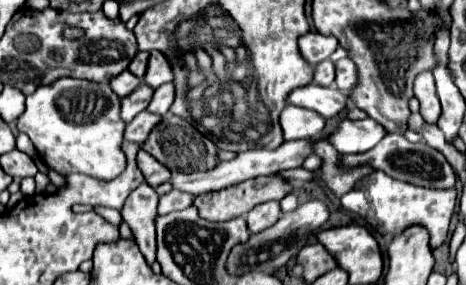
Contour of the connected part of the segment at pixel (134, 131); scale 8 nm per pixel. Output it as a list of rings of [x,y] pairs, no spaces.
[[[148,110],[140,112],[132,122],[128,122],[128,126],[126,126],[126,140],[144,144],[148,134],[152,132],[152,128],[156,124],[160,124],[160,120],[162,120],[162,116],[158,116],[158,114],[152,114]]]

